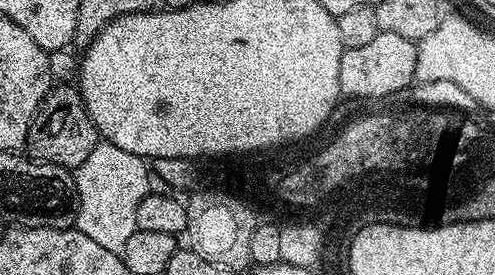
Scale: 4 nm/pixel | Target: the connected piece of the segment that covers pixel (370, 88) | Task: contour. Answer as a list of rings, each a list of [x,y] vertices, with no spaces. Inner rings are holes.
[[[386,31],[378,33],[373,41],[359,48],[346,47],[341,52],[339,81],[346,96],[381,101],[385,95],[395,94],[410,86],[417,73],[418,44],[407,37]]]

